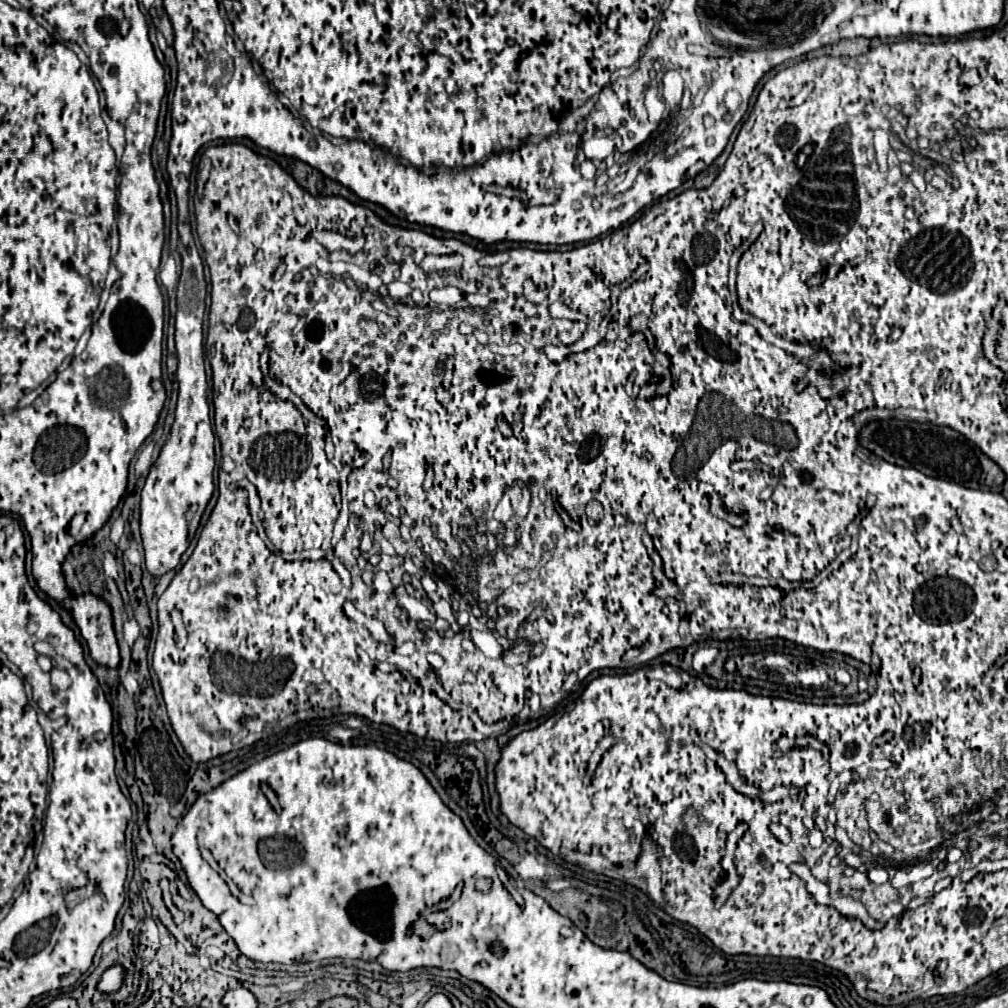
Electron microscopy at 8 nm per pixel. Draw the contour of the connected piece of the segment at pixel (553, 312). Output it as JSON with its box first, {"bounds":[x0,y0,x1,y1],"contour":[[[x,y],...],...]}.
{"bounds":[549,301,586,321],"contour":[[[556,301],[551,304],[549,313],[553,318],[564,318],[572,321],[583,321],[586,318],[581,312],[571,309],[562,301]]]}

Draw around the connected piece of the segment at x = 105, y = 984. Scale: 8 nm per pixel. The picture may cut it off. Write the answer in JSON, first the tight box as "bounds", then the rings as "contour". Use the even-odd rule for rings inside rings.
{"bounds":[98,966,124,993],"contour":[[[112,966],[102,974],[98,990],[104,993],[115,993],[120,982],[122,982],[122,978],[124,978],[124,970],[120,966]]]}

